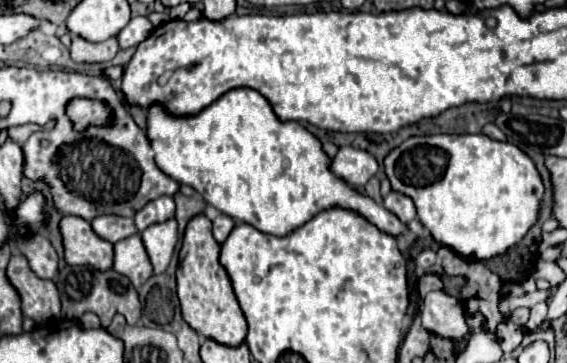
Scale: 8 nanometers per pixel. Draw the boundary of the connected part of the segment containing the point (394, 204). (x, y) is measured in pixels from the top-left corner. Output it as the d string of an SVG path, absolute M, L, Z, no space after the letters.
M394 190L384 198L384 208L394 212L402 220L402 224L408 224L410 220L416 218L416 206L410 200L410 196L394 192Z

